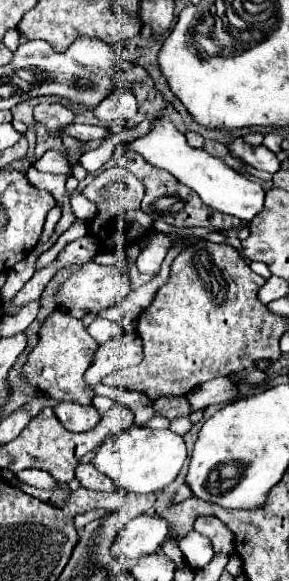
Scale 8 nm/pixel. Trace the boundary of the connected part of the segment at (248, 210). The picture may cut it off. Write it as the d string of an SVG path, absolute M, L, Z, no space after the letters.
M167 114L155 116L149 134L133 140L127 148L141 154L145 158L145 162L149 162L151 166L173 174L179 182L183 182L185 186L195 190L199 194L199 198L203 200L203 204L213 210L237 216L245 222L249 222L251 218L255 218L259 214L259 210L263 210L263 202L265 202L263 188L259 184L251 182L249 178L245 178L243 174L235 172L233 168L229 168L223 160L207 154L203 148L191 148L185 142L185 134L181 134L173 126L173 122Z

